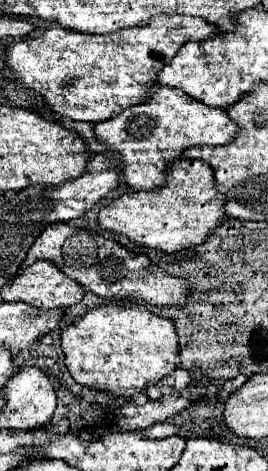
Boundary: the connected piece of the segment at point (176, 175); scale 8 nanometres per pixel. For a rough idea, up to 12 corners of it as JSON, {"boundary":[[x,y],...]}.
{"boundary":[[206,162],[98,212],[102,230],[176,252],[226,218]]}

